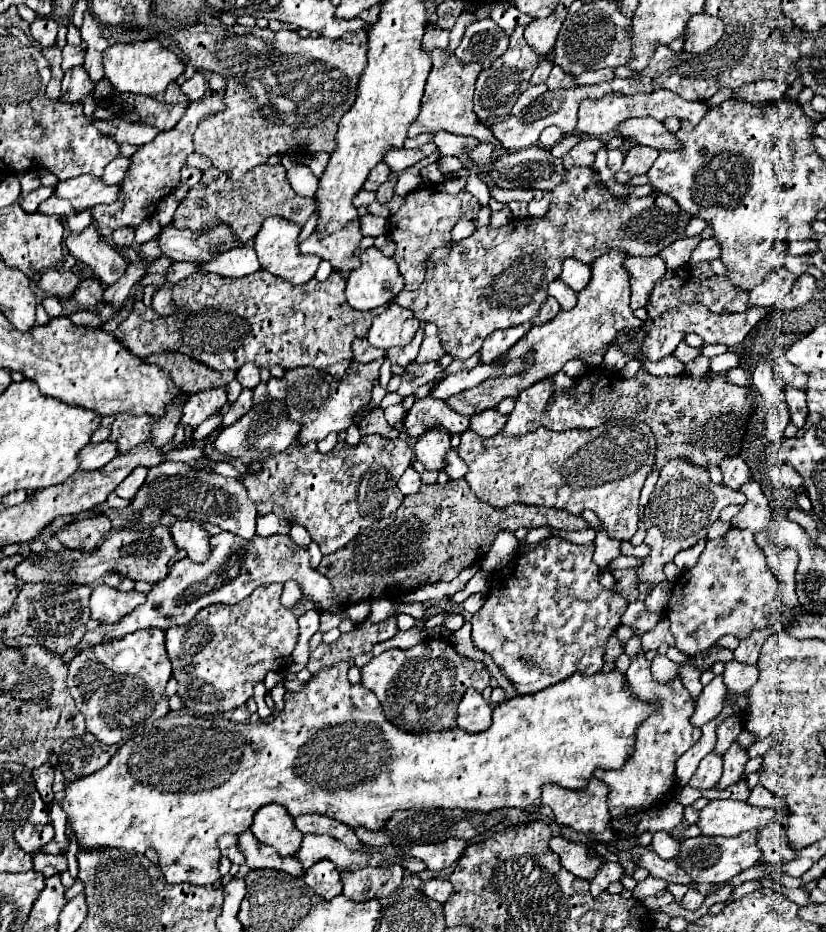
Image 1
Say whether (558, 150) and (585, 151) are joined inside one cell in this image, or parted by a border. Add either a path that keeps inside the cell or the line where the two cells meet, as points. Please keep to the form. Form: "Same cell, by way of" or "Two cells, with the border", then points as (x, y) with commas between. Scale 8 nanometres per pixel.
Two cells, with the border (559, 161), (576, 144), (583, 142), (587, 137)

